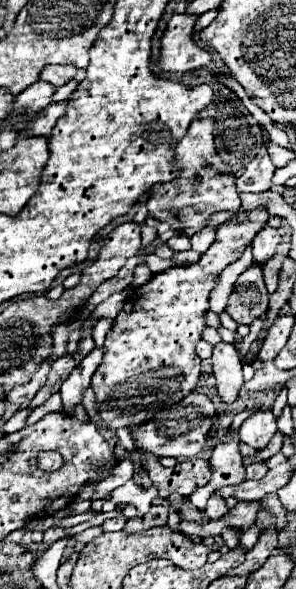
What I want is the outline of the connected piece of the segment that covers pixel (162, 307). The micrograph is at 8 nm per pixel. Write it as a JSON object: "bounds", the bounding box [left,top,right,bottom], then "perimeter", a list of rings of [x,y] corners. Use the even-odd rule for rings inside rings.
{"bounds":[92,208,270,430],"perimeter":[[[260,208],[248,212],[248,222],[222,224],[216,232],[214,244],[202,254],[200,262],[174,266],[154,274],[148,284],[134,288],[129,293],[124,308],[106,336],[102,364],[92,376],[92,390],[98,398],[100,418],[112,430],[142,424],[146,418],[154,416],[158,408],[166,408],[168,404],[174,404],[194,391],[198,382],[186,380],[186,375],[200,376],[196,342],[202,340],[202,330],[206,328],[204,314],[210,310],[210,292],[218,284],[222,270],[236,262],[254,236],[266,226],[268,216],[270,214]],[[144,336],[148,336],[146,346]],[[144,372],[158,372],[158,376],[146,376],[146,380],[134,384],[134,394],[130,394],[128,388],[122,388],[130,378],[136,378]]]}

